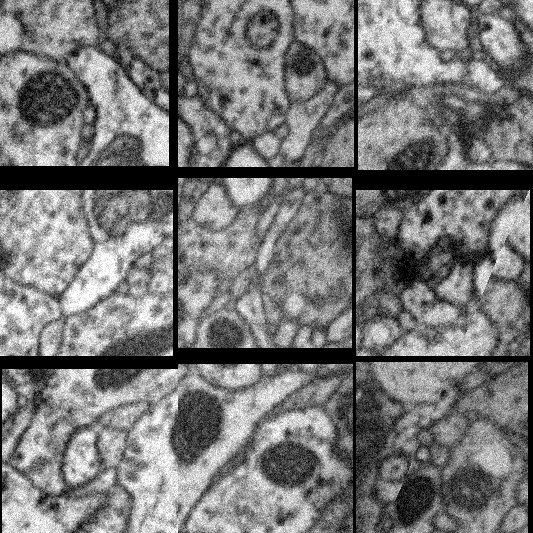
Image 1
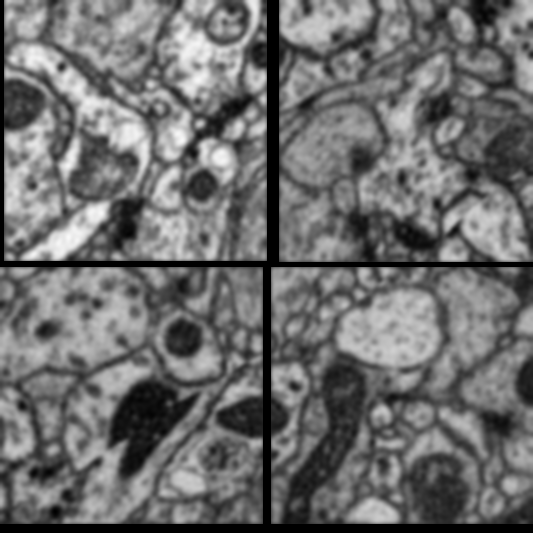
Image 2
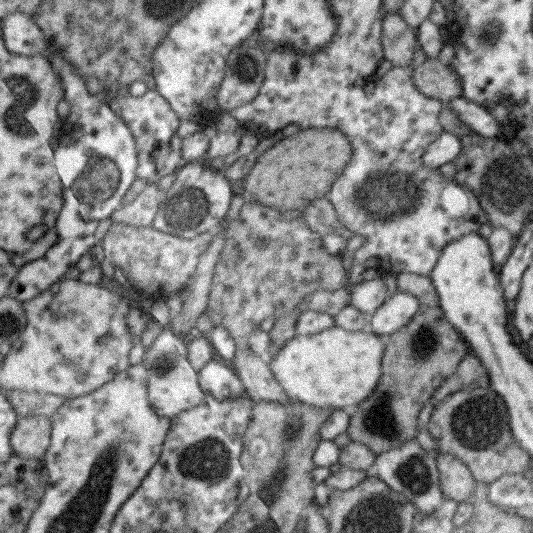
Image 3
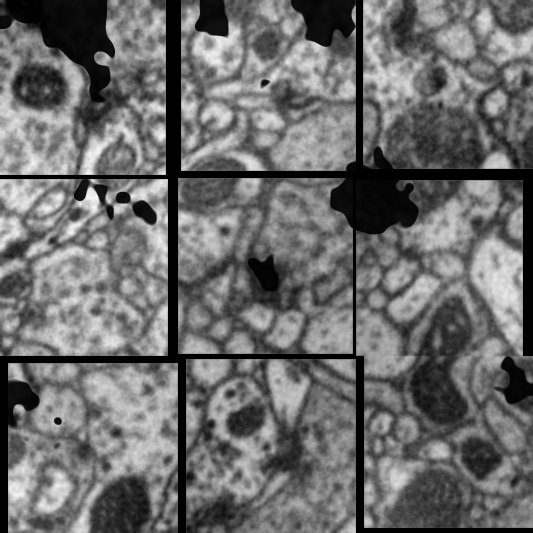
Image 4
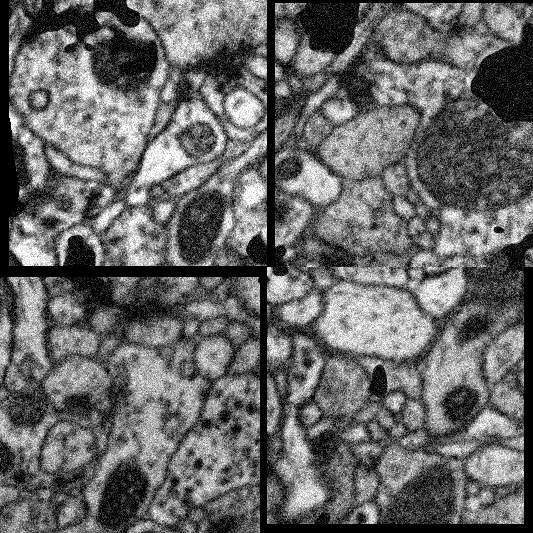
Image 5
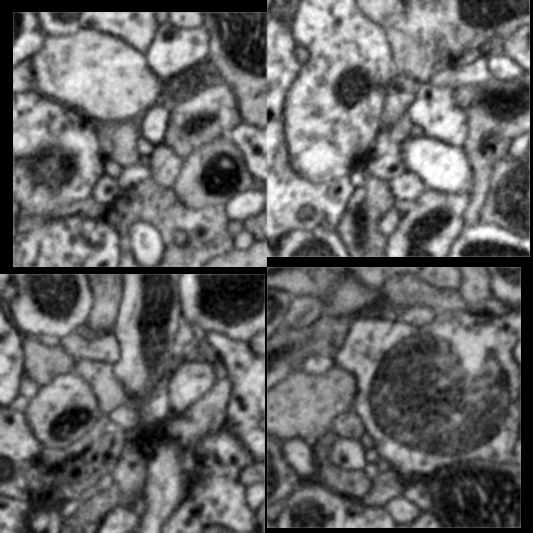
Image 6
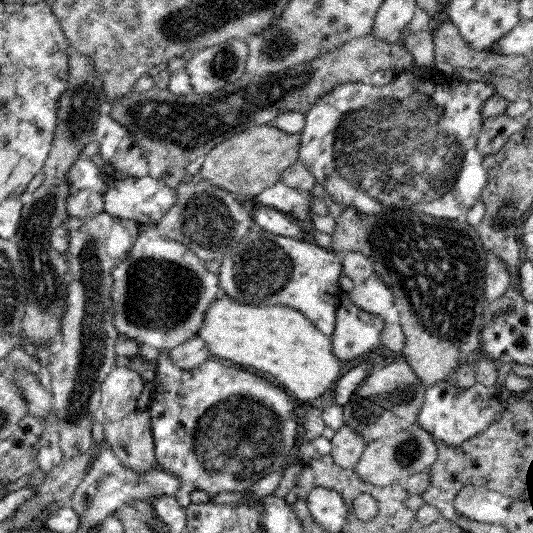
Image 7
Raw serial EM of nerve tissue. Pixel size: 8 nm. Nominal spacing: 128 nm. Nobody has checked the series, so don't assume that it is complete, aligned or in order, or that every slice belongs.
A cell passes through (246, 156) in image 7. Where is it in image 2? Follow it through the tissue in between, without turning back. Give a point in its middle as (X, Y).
(344, 139)

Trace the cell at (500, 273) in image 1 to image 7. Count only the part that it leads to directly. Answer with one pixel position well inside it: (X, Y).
(357, 333)

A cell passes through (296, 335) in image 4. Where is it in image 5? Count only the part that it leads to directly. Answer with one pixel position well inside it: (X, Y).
(298, 314)

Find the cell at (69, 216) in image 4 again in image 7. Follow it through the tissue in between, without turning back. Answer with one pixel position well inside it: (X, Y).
(144, 200)

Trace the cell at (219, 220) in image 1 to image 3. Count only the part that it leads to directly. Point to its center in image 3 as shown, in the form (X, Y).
(142, 213)

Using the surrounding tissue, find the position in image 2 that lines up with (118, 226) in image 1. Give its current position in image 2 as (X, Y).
(83, 192)

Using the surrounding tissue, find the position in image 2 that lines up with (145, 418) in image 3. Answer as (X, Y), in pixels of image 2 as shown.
(164, 396)

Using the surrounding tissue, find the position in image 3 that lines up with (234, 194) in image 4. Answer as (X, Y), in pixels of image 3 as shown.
(212, 219)

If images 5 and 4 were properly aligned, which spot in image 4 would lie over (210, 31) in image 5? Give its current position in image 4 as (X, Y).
(128, 57)

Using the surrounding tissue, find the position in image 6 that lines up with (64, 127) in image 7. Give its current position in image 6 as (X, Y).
(382, 111)

